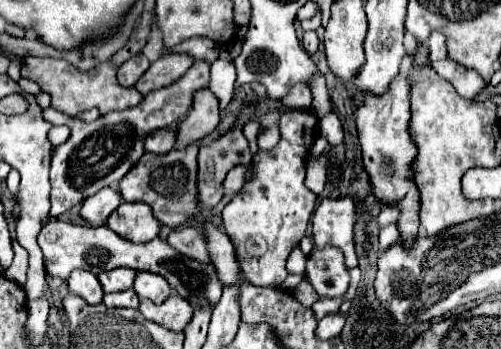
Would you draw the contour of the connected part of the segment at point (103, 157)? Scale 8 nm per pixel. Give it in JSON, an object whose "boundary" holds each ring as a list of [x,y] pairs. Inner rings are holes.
{"boundary":[[[194,62],[194,66],[178,82],[172,82],[166,88],[146,94],[138,106],[130,110],[120,110],[120,112],[116,110],[116,112],[104,114],[90,124],[74,116],[67,116],[51,107],[44,109],[43,116],[46,121],[52,125],[53,121],[60,121],[60,124],[70,126],[72,130],[72,136],[68,138],[68,142],[58,146],[52,156],[50,216],[60,216],[68,212],[72,206],[84,202],[88,196],[96,194],[98,190],[106,186],[116,186],[124,178],[124,174],[142,158],[146,134],[150,130],[168,128],[188,114],[194,92],[208,86],[208,68],[210,64],[206,62]]]}

